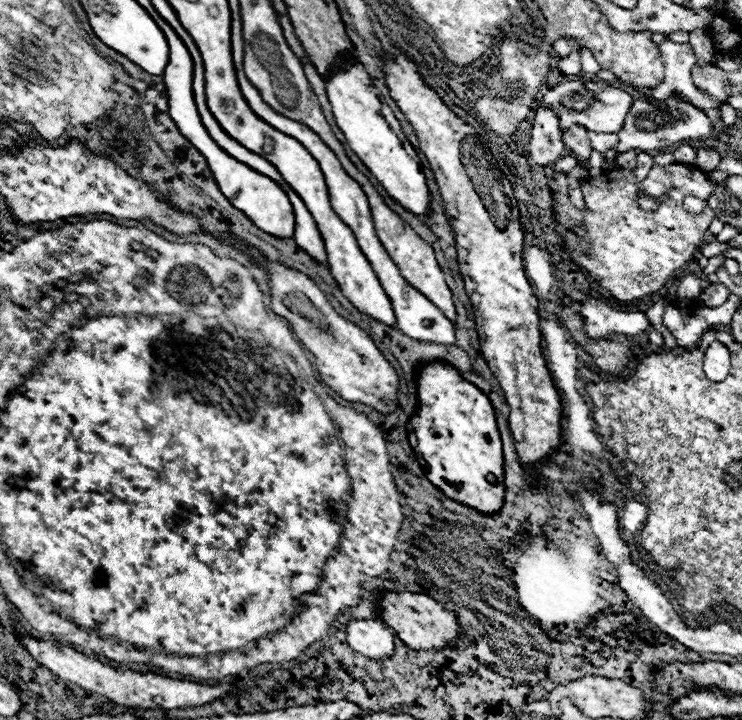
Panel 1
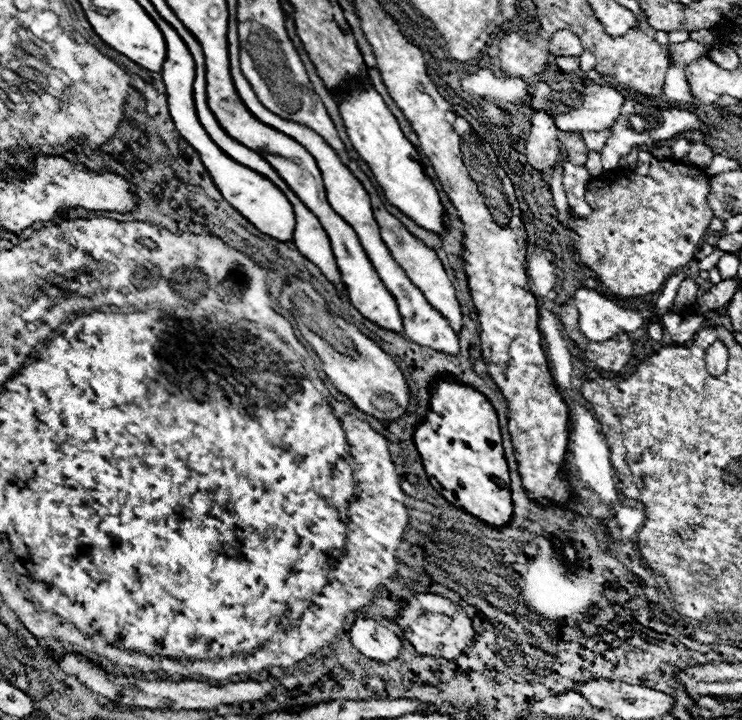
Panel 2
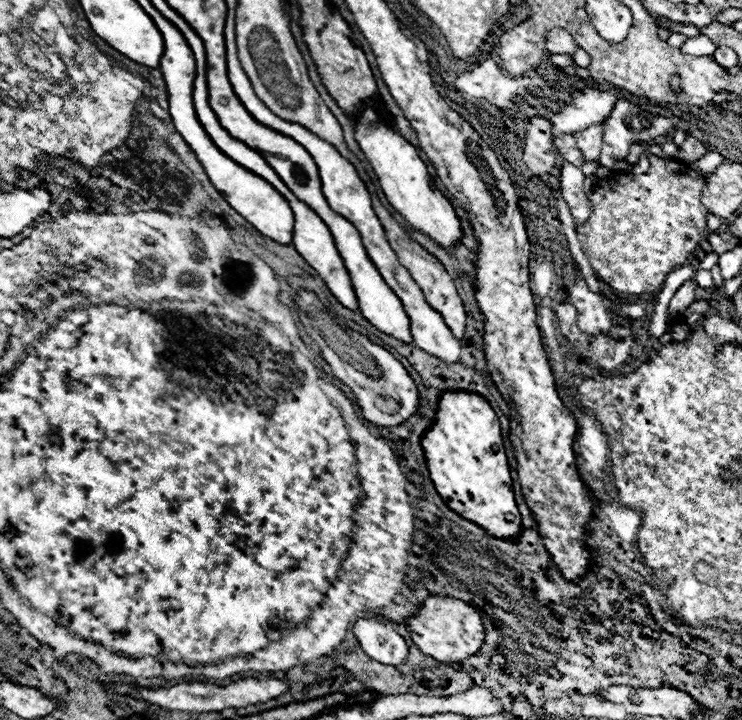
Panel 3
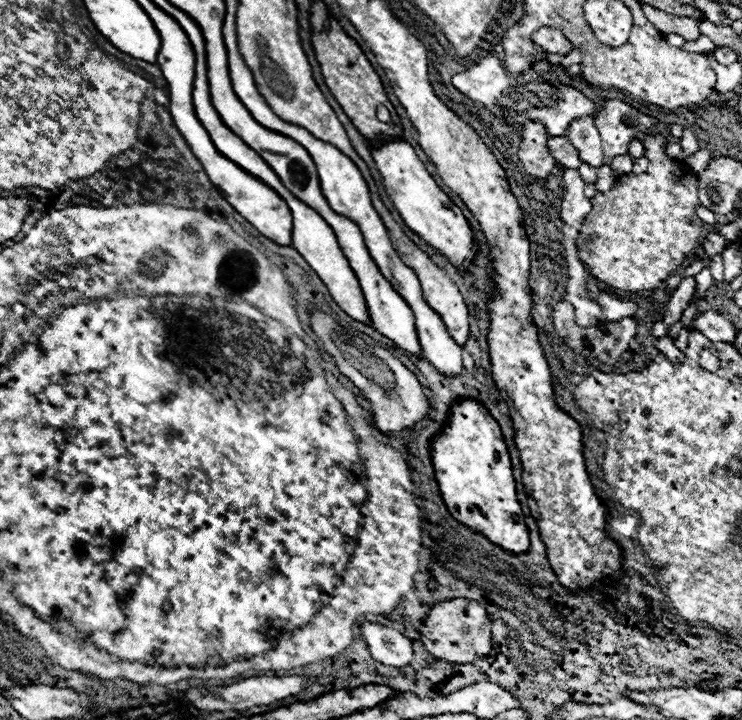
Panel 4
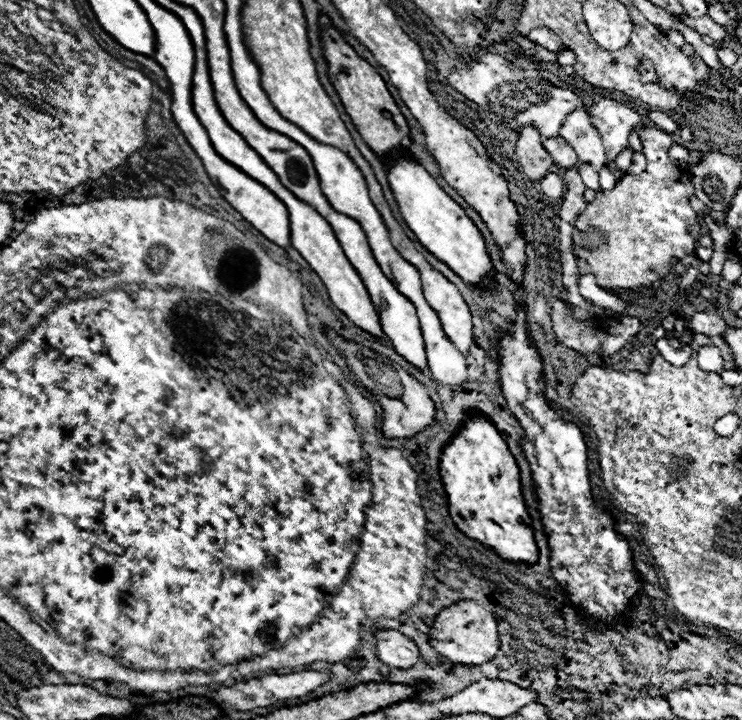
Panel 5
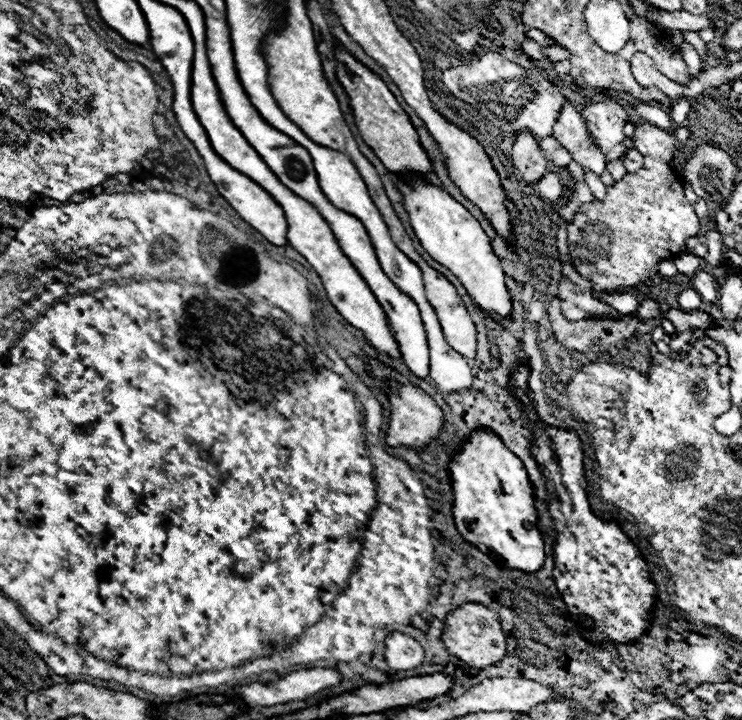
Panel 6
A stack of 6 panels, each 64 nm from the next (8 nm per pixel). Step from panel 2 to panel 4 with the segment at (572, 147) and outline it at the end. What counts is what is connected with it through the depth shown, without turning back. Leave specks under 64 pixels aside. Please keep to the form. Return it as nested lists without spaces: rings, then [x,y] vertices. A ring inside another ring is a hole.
[[[554,136],[548,140],[548,148],[554,156],[554,160],[566,168],[578,168],[582,160],[578,158],[576,148],[572,148],[572,142],[566,136]]]

